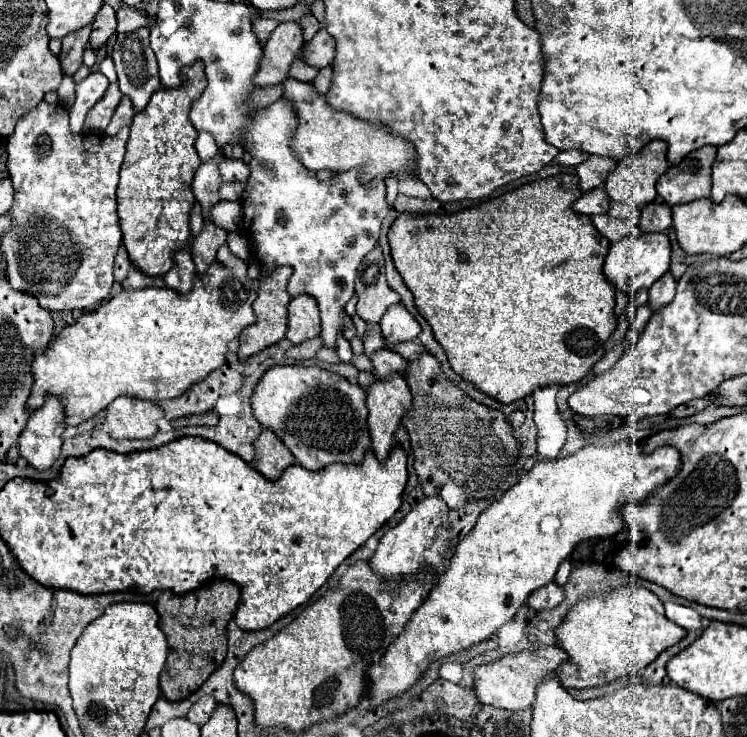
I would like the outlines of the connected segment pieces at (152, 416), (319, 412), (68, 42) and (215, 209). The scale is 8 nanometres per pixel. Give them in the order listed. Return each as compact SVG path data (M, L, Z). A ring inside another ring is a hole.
M120 396L108 406L106 424L114 438L150 438L162 416L164 412L152 402Z
M272 366L258 380L250 404L254 418L264 428L276 432L296 462L308 470L320 470L334 462L358 464L364 452L370 450L366 392L328 370L316 366Z
M88 24L86 28L80 28L78 32L70 32L70 36L66 36L62 40L62 52L60 52L60 62L62 62L62 70L64 74L74 74L78 70L78 66L82 64L82 52L88 44L88 36L92 32L92 26Z
M218 202L210 206L210 220L228 232L236 232L242 222L242 204L240 202Z

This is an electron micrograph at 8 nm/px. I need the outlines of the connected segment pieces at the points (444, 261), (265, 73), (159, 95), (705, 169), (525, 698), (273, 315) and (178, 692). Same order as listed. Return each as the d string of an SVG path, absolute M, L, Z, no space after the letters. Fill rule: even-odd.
M558 174L552 178L536 180L532 184L524 184L512 192L506 192L498 198L484 200L474 208L460 210L450 216L400 216L392 228L390 228L390 248L394 266L400 272L404 284L414 294L414 304L418 312L426 318L426 322L432 326L434 338L444 348L448 362L452 370L466 382L470 382L476 390L488 394L490 398L496 398L502 404L512 404L520 398L526 398L536 388L544 386L568 386L578 380L582 380L592 366L604 356L604 344L616 330L616 288L612 282L608 282L604 274L604 258L608 254L610 242L594 228L592 220L586 214L578 214L572 210L572 204L582 196L578 188L578 176L576 174Z
M280 22L262 48L262 64L254 74L256 86L274 86L288 78L288 68L304 44L298 22Z
M190 64L182 70L182 84L178 88L160 88L152 94L148 106L134 116L130 126L130 138L126 146L124 164L120 170L120 184L118 184L118 216L122 226L122 240L126 244L130 260L148 276L164 276L172 266L172 254L180 250L188 238L188 212L194 204L192 196L192 178L200 166L200 158L196 154L196 128L190 124L188 110L190 104L204 92L206 78L202 64Z
M702 146L690 152L680 164L670 166L656 186L660 200L676 206L710 196L714 160L716 146Z
M558 646L550 648L538 648L538 650L522 650L518 654L506 654L490 664L476 666L474 670L474 694L482 704L492 704L496 708L504 710L524 710L530 708L534 702L534 690L536 686L548 678L554 676L554 670L568 660L566 652Z
M278 266L270 274L266 274L266 276L260 278L258 296L256 296L256 300L252 304L254 306L254 314L256 314L256 322L252 326L244 328L242 334L240 334L240 338L238 338L240 340L240 350L238 350L240 360L246 360L248 356L260 352L262 348L266 348L270 344L280 342L286 336L286 328L288 328L286 326L286 316L288 316L286 308L288 308L288 302L292 300L292 296L286 292L286 284L288 284L292 272L294 270L290 266Z
M214 578L186 594L174 594L170 590L160 594L156 610L160 614L160 630L168 640L168 660L160 674L160 690L164 698L188 698L224 662L228 642L226 626L234 618L240 594L242 592L234 582L222 578Z

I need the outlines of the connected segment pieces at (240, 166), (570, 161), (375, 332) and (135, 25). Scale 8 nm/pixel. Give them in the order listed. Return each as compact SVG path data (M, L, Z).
M222 158L222 162L220 162L220 176L222 176L224 184L246 182L250 178L250 166L244 164L244 160Z
M566 150L566 152L558 152L558 156L552 160L552 164L558 164L558 166L578 166L578 164L582 164L586 158L588 158L586 152Z
M366 324L366 334L364 334L364 338L362 338L366 356L370 356L370 352L374 352L374 350L378 350L378 348L384 348L386 342L382 340L380 334L382 334L382 332L380 332L380 326L378 326L378 324Z
M120 8L116 12L118 18L118 32L134 32L142 26L150 26L154 22L154 18L142 10L134 10L134 8Z

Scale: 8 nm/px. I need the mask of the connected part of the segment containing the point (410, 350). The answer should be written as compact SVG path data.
M406 342L406 344L394 344L394 348L392 348L394 352L398 352L400 356L404 356L404 358L414 358L418 352L422 354L424 352L424 348L422 346L418 346L418 344L414 344L414 342Z

